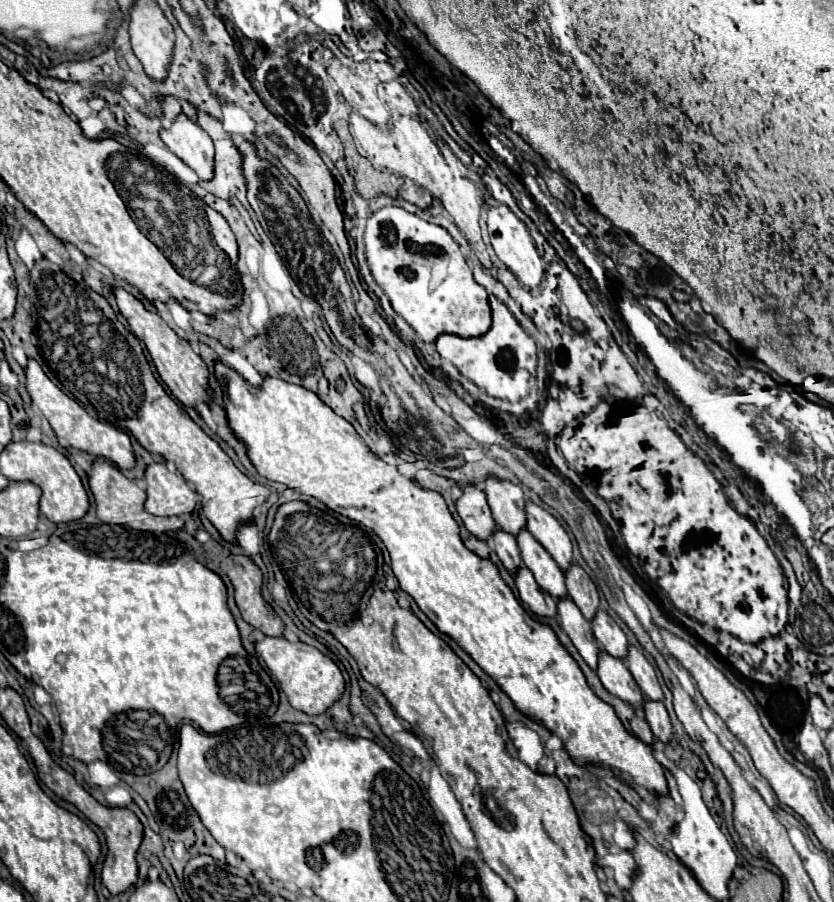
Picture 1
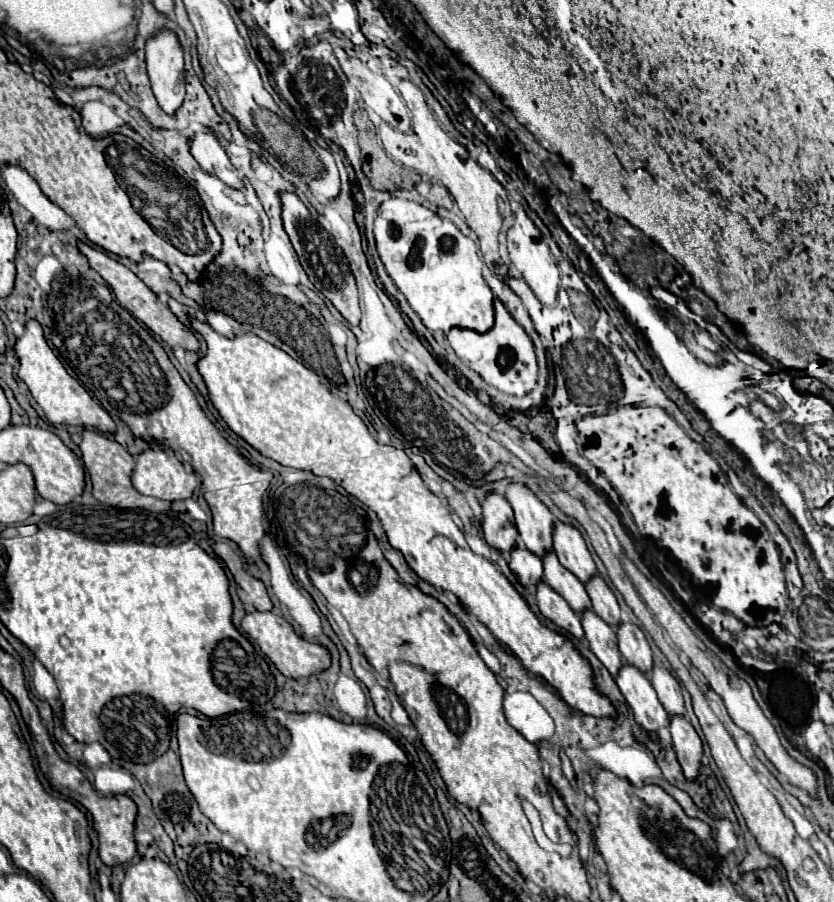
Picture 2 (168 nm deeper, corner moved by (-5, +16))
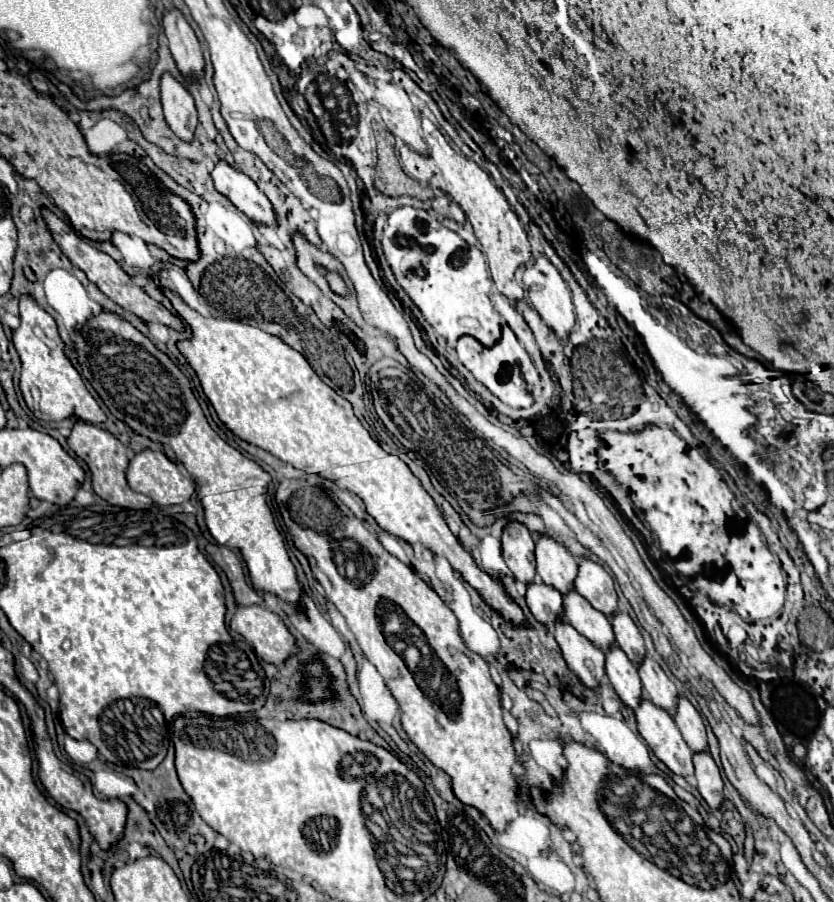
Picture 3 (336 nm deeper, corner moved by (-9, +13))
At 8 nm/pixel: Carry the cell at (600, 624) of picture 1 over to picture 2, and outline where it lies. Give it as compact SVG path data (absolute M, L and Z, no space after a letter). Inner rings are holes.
M622 622L616 628L616 636L618 636L618 646L620 646L620 654L622 658L636 666L642 672L650 672L652 670L652 650L646 642L644 632L632 624L632 622Z

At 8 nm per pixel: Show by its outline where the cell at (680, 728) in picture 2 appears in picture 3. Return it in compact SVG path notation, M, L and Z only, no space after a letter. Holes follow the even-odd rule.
M696 753L694 755L694 767L696 767L696 781L698 781L698 791L708 803L710 809L720 809L724 801L724 781L720 777L720 771L710 757L710 753Z

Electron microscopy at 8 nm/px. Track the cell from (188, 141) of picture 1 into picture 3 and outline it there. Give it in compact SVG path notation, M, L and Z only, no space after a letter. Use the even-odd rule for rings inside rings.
M220 161L212 171L212 179L218 193L222 193L230 203L234 203L246 217L250 217L254 223L276 227L278 221L272 203L248 175Z

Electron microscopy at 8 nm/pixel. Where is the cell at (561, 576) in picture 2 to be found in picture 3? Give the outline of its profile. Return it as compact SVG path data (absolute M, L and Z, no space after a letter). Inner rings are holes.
M576 591L564 595L564 609L566 609L566 621L576 631L580 631L580 635L584 635L594 647L606 653L616 645L612 623L606 619L604 613L596 611L582 595L578 595Z

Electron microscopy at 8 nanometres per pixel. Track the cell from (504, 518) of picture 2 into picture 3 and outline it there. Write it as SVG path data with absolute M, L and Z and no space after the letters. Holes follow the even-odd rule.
M510 523L502 535L502 555L510 571L524 585L534 583L536 577L536 557L534 541L528 529L520 523Z

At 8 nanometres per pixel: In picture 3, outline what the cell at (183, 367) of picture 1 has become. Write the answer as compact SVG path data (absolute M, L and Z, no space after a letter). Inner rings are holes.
M42 207L42 217L44 217L44 221L46 221L46 225L48 225L50 233L52 233L52 239L58 243L58 247L62 249L62 253L70 259L70 263L72 263L74 267L78 267L80 271L84 271L86 277L88 277L94 285L98 285L98 289L100 289L106 297L110 297L114 303L118 303L120 307L132 311L134 315L138 315L138 317L144 319L144 321L156 321L156 323L168 325L168 327L178 329L178 331L184 329L184 327L182 327L182 321L180 321L176 315L172 315L162 303L158 303L158 301L154 301L150 295L146 295L146 293L130 279L130 275L122 271L122 267L120 267L110 255L98 251L98 249L92 247L88 241L84 241L82 237L78 237L78 233L72 231L72 227L68 227L62 219L58 219L50 209Z

